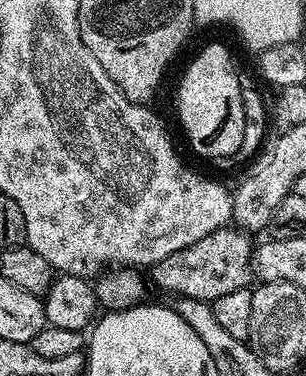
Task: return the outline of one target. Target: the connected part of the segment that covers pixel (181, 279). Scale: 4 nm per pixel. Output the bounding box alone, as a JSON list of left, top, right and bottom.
[150,226,253,301]

